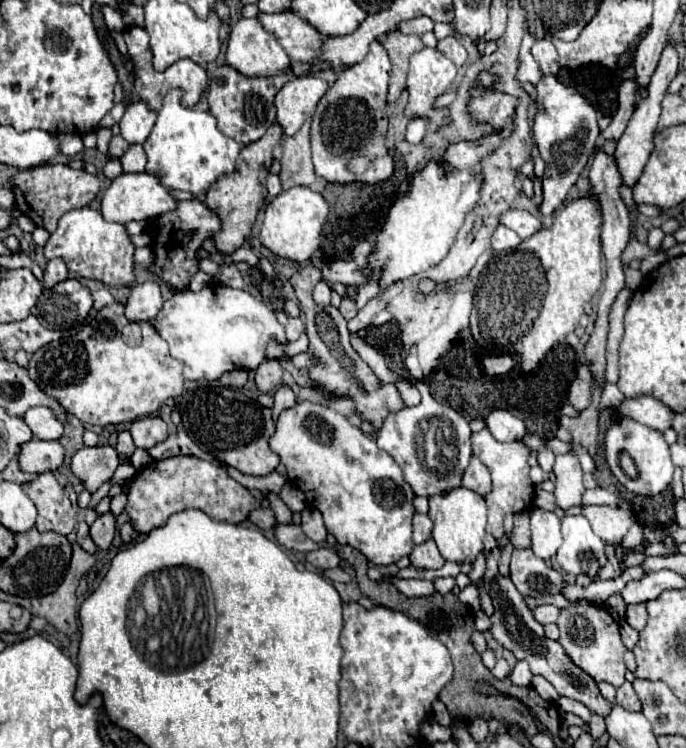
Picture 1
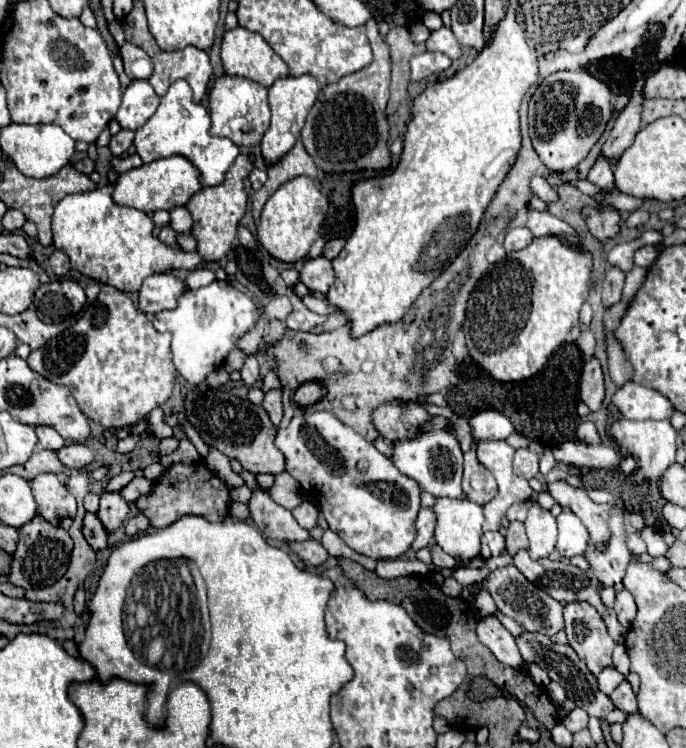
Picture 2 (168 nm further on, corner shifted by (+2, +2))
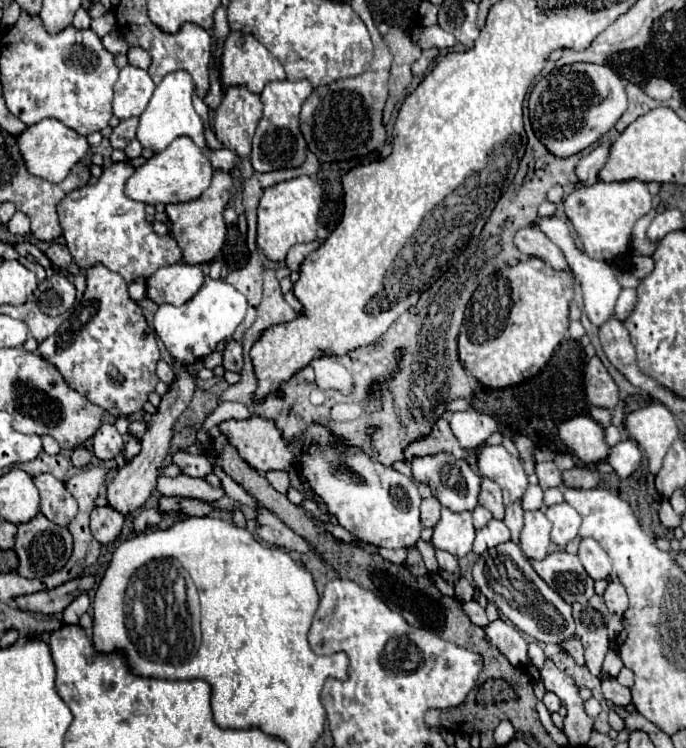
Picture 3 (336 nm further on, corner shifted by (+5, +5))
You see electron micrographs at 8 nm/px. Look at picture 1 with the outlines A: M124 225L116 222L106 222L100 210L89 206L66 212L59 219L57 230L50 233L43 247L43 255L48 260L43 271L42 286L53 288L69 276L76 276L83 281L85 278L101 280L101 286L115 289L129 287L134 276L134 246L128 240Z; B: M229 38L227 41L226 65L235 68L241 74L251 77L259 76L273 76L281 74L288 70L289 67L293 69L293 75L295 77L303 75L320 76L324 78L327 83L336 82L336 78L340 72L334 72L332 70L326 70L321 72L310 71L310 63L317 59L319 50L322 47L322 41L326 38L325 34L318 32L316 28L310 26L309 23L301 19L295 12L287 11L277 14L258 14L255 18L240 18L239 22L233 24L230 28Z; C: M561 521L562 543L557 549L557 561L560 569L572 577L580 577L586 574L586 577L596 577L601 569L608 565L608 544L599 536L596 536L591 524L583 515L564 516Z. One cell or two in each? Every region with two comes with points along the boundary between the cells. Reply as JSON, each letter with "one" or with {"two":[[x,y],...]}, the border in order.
{"A":{"two":[[48,261],[52,257],[60,257],[71,275]]},"B":{"two":[[257,17],[260,23],[276,37],[288,55],[290,66]]},"C":"one"}

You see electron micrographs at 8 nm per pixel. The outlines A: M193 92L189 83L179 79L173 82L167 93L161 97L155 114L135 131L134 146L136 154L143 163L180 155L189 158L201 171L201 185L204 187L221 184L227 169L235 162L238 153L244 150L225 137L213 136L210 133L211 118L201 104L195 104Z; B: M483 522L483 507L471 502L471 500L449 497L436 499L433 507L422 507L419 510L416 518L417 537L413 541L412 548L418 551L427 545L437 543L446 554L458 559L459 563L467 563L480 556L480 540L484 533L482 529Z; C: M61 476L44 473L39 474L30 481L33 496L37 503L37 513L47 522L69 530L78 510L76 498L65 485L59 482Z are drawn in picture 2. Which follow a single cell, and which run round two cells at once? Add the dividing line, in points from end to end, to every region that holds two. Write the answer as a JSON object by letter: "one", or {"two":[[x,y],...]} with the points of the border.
{"A":"one","B":{"two":[[432,507],[435,514],[434,542]]},"C":"one"}

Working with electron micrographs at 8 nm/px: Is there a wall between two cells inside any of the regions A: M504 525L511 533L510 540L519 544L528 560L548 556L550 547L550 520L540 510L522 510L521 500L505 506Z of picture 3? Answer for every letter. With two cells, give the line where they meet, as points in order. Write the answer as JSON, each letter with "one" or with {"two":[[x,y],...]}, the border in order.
{"A":{"two":[[525,511],[522,514],[524,522],[519,533],[519,543]]}}

